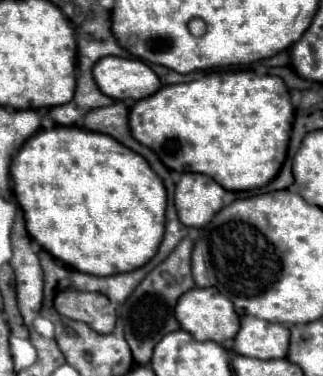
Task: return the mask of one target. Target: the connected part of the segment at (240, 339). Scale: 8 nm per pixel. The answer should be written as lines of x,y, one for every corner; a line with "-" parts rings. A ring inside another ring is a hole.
242,317
240,331
234,337
234,353
256,359
286,357
290,333
278,323
268,323
258,317

